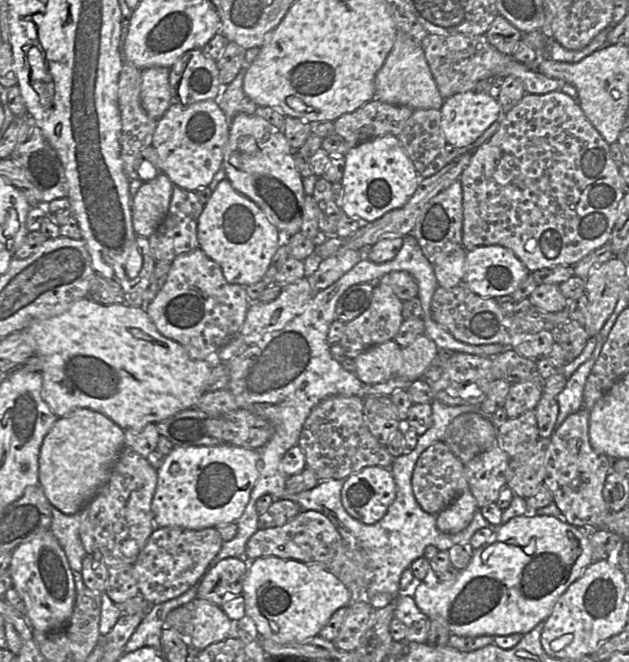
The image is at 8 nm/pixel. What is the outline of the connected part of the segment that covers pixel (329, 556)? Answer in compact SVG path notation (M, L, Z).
M302 511L283 526L258 529L246 543L246 555L249 561L276 556L329 567L337 553L344 553L344 544L342 536L324 514L318 511Z

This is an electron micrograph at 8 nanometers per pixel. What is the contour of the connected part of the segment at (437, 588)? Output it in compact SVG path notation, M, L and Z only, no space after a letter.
M529 511L499 525L490 538L474 551L472 559L454 581L429 586L423 581L413 598L429 620L436 620L451 634L464 637L525 635L551 614L558 598L593 562L593 552L587 530L561 521L554 516L535 516Z

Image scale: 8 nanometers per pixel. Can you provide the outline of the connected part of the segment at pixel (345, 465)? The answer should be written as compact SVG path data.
M330 396L321 400L311 410L302 428L298 446L306 457L306 467L312 469L320 481L347 479L350 475L360 472L369 466L390 468L395 460L386 445L380 444L369 431L363 415L364 399L357 396Z

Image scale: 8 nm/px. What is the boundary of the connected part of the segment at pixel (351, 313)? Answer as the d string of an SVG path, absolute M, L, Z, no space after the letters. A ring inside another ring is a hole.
M360 283L349 287L336 305L335 319L348 323L369 306L375 283Z

